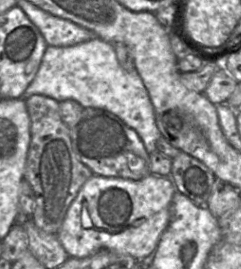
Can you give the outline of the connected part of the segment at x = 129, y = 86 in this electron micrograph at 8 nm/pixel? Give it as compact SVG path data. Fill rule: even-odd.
M98 37L69 47L47 46L39 69L27 86L20 99L26 100L32 95L44 95L58 102L72 99L82 107L92 107L107 110L120 118L140 137L148 154L157 150L156 142L162 136L154 117L154 110L144 83L135 70L125 70L119 64L114 45Z

